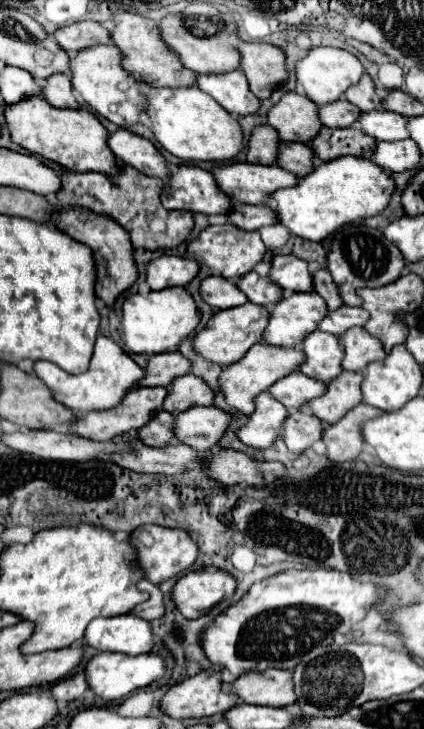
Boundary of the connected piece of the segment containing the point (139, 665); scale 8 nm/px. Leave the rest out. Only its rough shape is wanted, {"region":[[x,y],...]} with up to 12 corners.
{"region":[[98,653],[90,689],[116,701],[166,675],[164,657]]}

